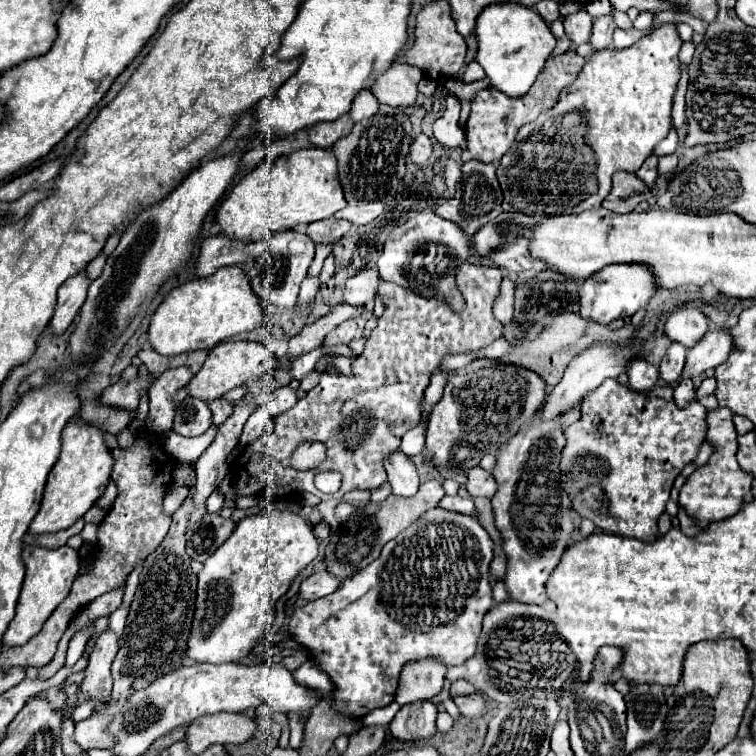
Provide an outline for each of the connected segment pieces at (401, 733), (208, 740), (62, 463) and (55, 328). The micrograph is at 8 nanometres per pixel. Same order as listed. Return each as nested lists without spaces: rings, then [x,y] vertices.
[[[431,701],[403,705],[389,723],[389,731],[393,739],[401,743],[417,743],[433,737],[435,719],[437,719],[437,707]]]
[[[213,713],[197,717],[187,725],[185,743],[191,755],[203,753],[211,745],[241,745],[257,731],[257,723],[243,713]]]
[[[67,423],[67,427],[61,433],[61,439],[61,455],[47,477],[41,509],[29,525],[29,531],[33,533],[55,533],[73,525],[95,505],[95,501],[103,495],[111,479],[113,457],[103,443],[101,429],[87,423]]]
[[[79,273],[75,277],[71,277],[69,281],[65,281],[59,287],[57,293],[57,305],[55,305],[55,313],[49,321],[49,329],[53,335],[61,335],[67,331],[67,327],[75,321],[75,317],[79,315],[81,305],[87,299],[87,287],[89,287],[89,279],[85,273]]]

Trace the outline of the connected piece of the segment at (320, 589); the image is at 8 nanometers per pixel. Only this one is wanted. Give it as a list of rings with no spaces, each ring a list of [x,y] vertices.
[[[327,569],[317,571],[317,573],[313,573],[311,577],[307,577],[301,583],[301,597],[307,599],[307,601],[321,599],[321,597],[337,591],[339,589],[339,583],[341,581],[337,581],[337,577],[333,577]]]

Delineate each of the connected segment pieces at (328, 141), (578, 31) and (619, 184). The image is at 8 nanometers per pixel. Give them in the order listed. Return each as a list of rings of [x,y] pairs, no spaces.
[[[349,115],[339,117],[333,123],[317,123],[309,131],[309,143],[319,149],[329,149],[335,141],[349,135],[351,129],[353,129],[353,121],[349,119]]]
[[[581,7],[577,13],[567,15],[563,19],[563,27],[565,27],[565,35],[573,45],[581,45],[587,43],[591,37],[591,27],[593,27],[593,19],[591,15]]]
[[[615,173],[613,189],[605,197],[603,207],[613,213],[631,213],[641,201],[649,201],[651,189],[633,173]]]

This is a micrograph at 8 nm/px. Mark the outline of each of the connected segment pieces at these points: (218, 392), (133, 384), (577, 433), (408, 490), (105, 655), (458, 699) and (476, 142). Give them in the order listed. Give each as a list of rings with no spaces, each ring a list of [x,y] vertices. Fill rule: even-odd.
[[[227,341],[209,351],[201,371],[193,375],[193,379],[185,385],[185,389],[195,399],[211,401],[211,399],[217,399],[217,397],[225,395],[227,391],[247,383],[249,381],[247,375],[253,375],[253,379],[255,379],[275,367],[277,367],[277,359],[265,345],[253,343],[253,341]]]
[[[147,375],[145,379],[131,379],[131,381],[117,381],[115,385],[109,385],[99,401],[101,405],[109,405],[109,407],[117,407],[117,409],[125,409],[125,411],[133,411],[137,415],[137,405],[139,405],[139,397],[143,393],[147,393],[151,381],[155,379],[155,375]]]
[[[615,379],[603,381],[593,393],[587,393],[581,405],[581,419],[575,421],[567,431],[567,445],[561,459],[561,479],[565,491],[571,497],[573,509],[591,519],[597,527],[611,535],[633,537],[641,541],[657,539],[657,519],[665,511],[673,481],[691,463],[707,433],[707,411],[699,403],[691,403],[687,409],[677,409],[671,389],[663,387],[663,401],[649,399],[649,395],[629,389],[627,385],[617,383]]]
[[[393,451],[385,459],[385,471],[389,475],[389,485],[393,489],[393,495],[399,497],[411,497],[419,489],[419,475],[415,469],[415,463],[401,451]]]
[[[107,629],[99,635],[95,649],[89,655],[89,667],[85,671],[85,679],[79,685],[77,693],[87,695],[87,699],[93,701],[109,701],[111,697],[111,663],[119,651],[117,635]]]
[[[471,693],[471,695],[455,695],[451,697],[453,703],[457,705],[457,709],[461,711],[461,715],[469,721],[475,721],[483,715],[483,707],[485,707],[485,701],[477,695],[477,693]]]
[[[567,51],[563,55],[557,57],[549,57],[549,61],[545,63],[545,69],[539,73],[537,81],[533,83],[533,87],[529,89],[529,93],[525,93],[523,97],[507,97],[505,93],[487,87],[483,91],[479,91],[475,95],[475,99],[471,101],[471,115],[465,123],[465,135],[467,135],[467,149],[463,151],[463,161],[485,161],[485,163],[495,163],[499,161],[507,149],[513,145],[517,131],[525,125],[537,119],[539,113],[551,109],[557,103],[557,97],[561,93],[563,87],[567,87],[583,69],[585,59],[579,57],[575,51]]]

